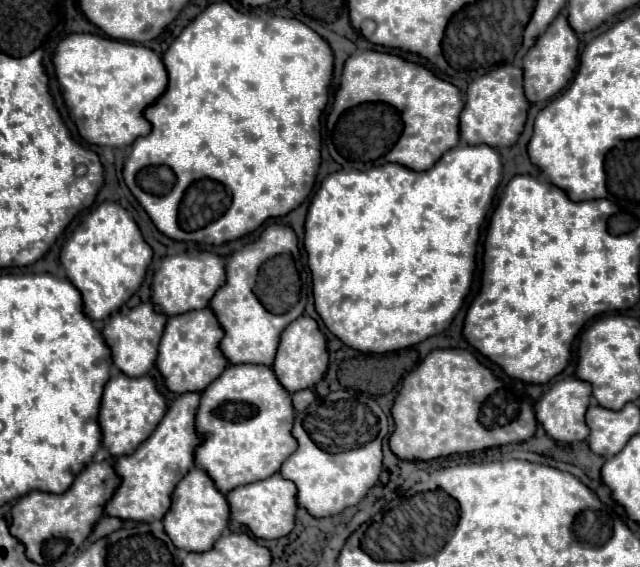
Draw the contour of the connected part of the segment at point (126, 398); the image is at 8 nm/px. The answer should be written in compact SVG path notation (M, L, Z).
M124 374L112 376L102 394L98 424L102 430L102 444L112 456L130 456L158 426L166 412L164 396L156 390L156 382L150 376L128 378Z

